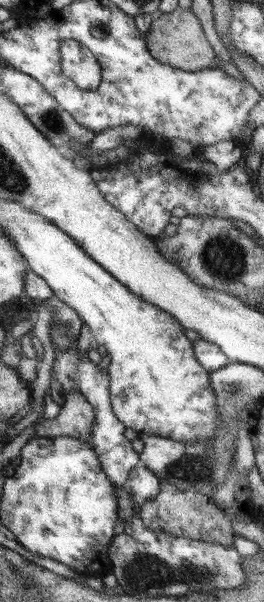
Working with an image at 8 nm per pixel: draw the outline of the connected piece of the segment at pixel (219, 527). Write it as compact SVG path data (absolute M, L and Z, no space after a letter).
M161 481L160 493L152 501L138 502L138 525L150 531L163 531L178 537L220 543L226 547L234 547L234 537L230 518L222 513L211 500L194 490L181 491L174 485Z

